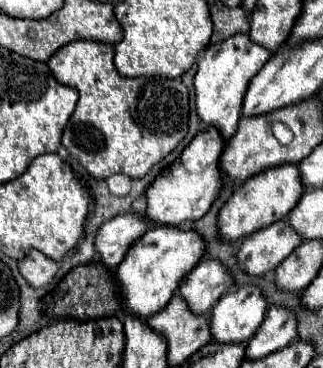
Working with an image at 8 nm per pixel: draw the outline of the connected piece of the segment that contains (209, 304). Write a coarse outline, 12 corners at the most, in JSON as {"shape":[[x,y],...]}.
{"shape":[[201,259],[177,293],[195,313],[211,313],[233,275]]}

